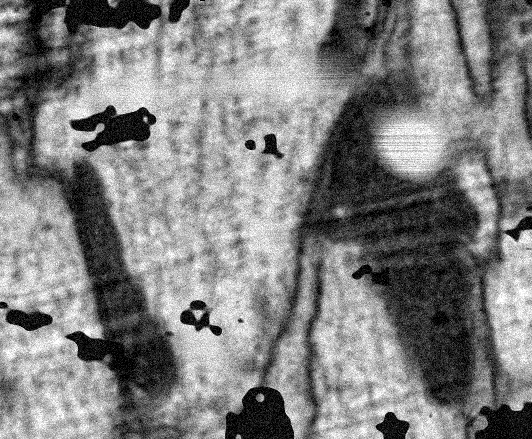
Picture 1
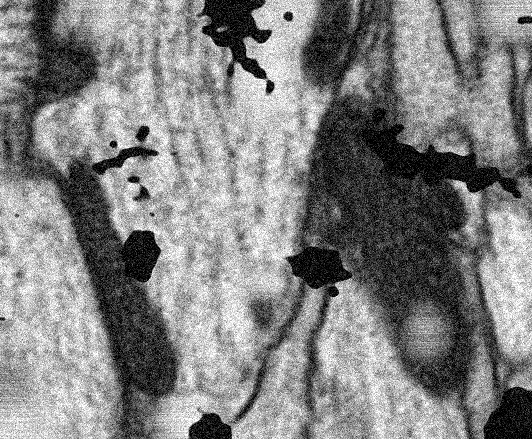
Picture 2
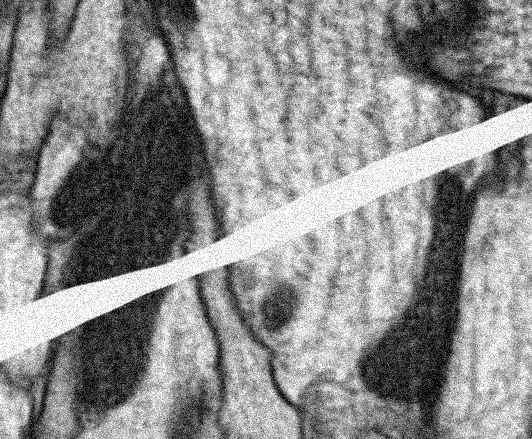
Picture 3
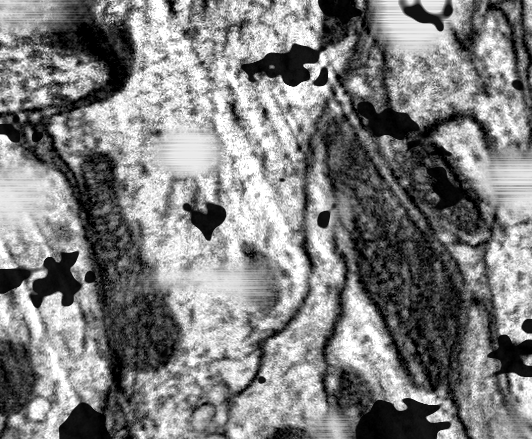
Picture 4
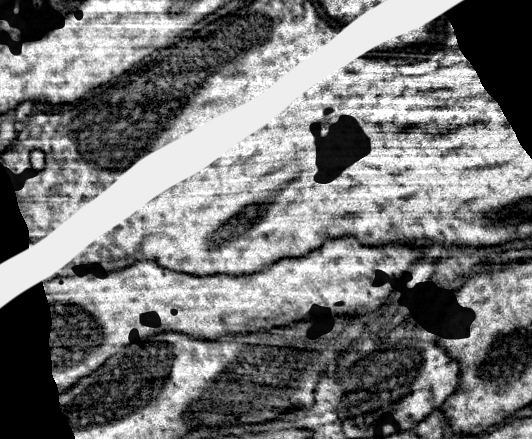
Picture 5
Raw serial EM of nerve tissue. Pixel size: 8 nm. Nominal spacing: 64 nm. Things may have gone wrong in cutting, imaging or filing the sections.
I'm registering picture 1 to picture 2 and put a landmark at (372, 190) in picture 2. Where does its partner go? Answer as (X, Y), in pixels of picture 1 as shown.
(381, 192)

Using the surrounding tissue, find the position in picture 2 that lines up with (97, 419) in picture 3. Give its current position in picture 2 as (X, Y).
(441, 398)

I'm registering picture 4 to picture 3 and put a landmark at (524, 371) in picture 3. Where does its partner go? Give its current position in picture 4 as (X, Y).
(35, 331)

